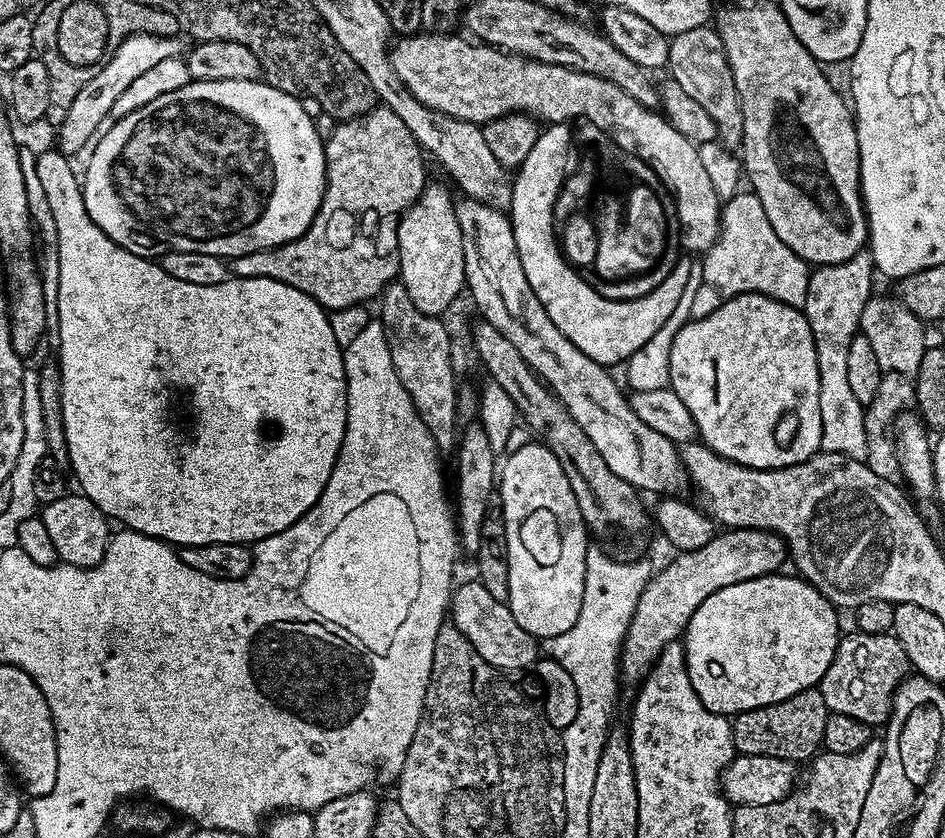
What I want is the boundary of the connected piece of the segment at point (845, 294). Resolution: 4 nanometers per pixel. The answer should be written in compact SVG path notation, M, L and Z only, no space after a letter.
M868 250L854 254L854 258L846 262L821 264L809 275L806 302L802 309L814 334L818 354L818 406L822 414L820 447L825 452L863 461L867 461L868 458L864 425L865 407L854 398L846 375L846 361L849 360L850 344L860 330L862 310L874 294L872 276L874 277L874 257Z

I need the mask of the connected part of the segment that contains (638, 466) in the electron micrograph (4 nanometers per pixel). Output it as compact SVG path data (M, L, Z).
M464 198L461 201L456 204L456 217L464 235L464 279L467 291L472 291L472 300L481 312L479 315L488 320L490 326L502 330L506 338L510 338L510 343L518 350L518 354L526 358L526 362L535 370L537 376L556 393L556 397L564 401L568 413L580 423L586 438L590 438L590 442L598 446L598 454L606 458L606 466L610 466L610 470L614 470L618 478L629 480L637 490L680 488L686 484L684 461L678 455L677 445L658 434L658 430L651 431L650 426L646 426L646 422L642 422L642 418L638 418L634 410L629 408L628 396L620 393L618 385L612 384L612 376L608 373L611 371L605 365L588 359L586 354L578 350L578 346L574 346L574 342L570 342L570 338L566 338L566 334L562 334L562 330L554 326L554 322L550 322L550 314L546 314L542 302L538 302L534 290L530 290L530 282L526 282L526 270L522 270L518 246L514 246L511 219L505 213L477 200Z

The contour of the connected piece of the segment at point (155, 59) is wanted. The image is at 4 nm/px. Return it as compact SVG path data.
M139 32L134 36L128 36L121 44L115 45L112 55L91 73L93 76L89 80L87 77L81 83L74 102L70 102L66 122L58 125L59 151L73 154L72 152L82 151L84 147L87 149L93 143L97 133L105 127L104 119L112 116L114 102L118 102L119 96L126 91L126 86L130 86L130 82L135 82L139 76L146 74L146 70L151 70L158 62L180 56L185 51L186 44L183 44L180 39L179 35L151 36Z

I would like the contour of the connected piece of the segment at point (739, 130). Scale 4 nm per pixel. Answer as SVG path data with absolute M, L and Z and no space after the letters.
M705 26L694 30L682 30L682 34L668 41L668 63L671 79L676 80L691 98L699 103L717 124L719 142L727 149L736 150L744 142L744 119L738 90L734 86L734 74L726 58L726 50L715 27Z

